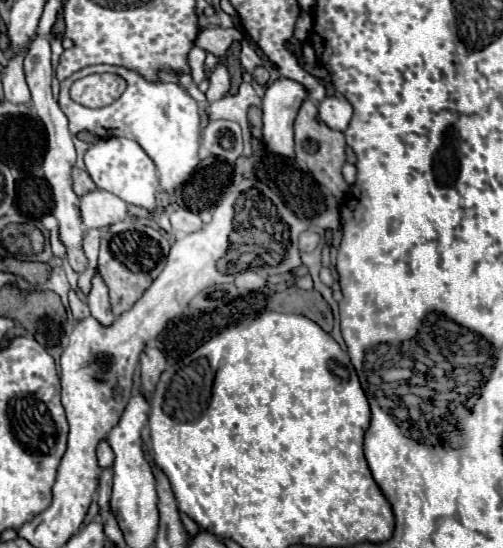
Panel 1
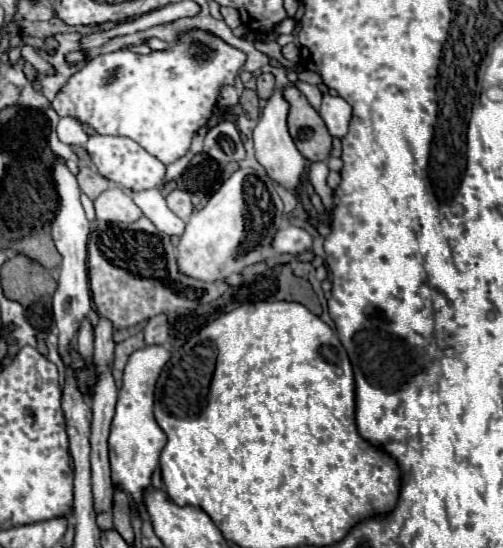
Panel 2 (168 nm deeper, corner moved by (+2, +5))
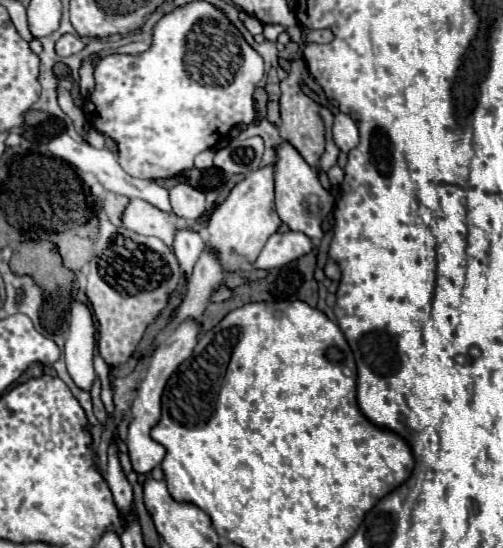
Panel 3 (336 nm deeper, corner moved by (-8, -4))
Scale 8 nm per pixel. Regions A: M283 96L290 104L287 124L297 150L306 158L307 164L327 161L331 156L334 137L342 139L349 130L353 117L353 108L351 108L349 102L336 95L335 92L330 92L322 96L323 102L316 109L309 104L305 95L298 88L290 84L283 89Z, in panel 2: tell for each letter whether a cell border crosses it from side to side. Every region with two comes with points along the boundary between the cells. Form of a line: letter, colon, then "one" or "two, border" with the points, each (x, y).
A: two, border (318, 109), (317, 112), (320, 118), (333, 137)

